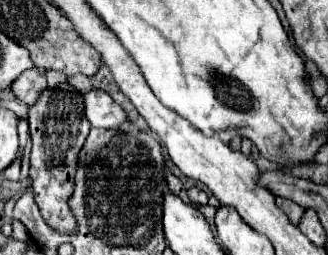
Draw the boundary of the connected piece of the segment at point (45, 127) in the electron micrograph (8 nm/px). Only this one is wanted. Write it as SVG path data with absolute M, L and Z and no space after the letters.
M68 83L58 85L54 89L46 89L42 97L38 97L38 101L30 107L28 121L32 135L30 179L36 205L40 207L44 221L52 229L70 233L76 229L74 215L68 209L68 199L74 187L74 167L78 161L78 153L90 131L90 121L86 121L84 113L84 95Z

